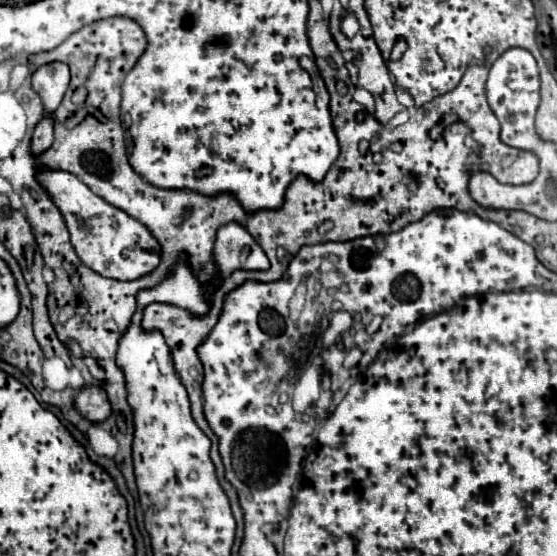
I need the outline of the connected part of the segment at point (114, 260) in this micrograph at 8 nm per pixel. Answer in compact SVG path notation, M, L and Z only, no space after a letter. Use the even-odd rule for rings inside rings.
M41 172L39 182L43 188L47 188L57 208L61 210L77 256L91 270L105 278L137 280L145 274L151 274L159 266L161 246L147 230L147 226L93 194L77 176L69 172Z

